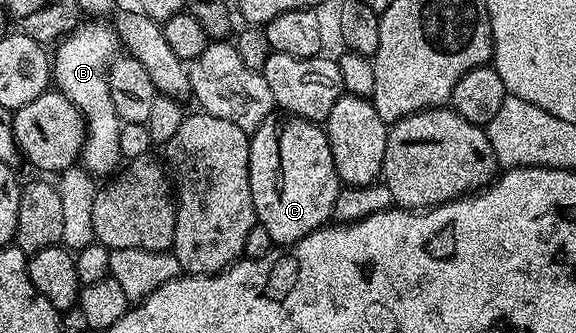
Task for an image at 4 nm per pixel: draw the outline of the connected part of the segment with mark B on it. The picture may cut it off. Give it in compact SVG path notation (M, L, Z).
M88 18L76 25L67 36L55 45L52 61L52 79L55 87L84 115L86 131L82 168L93 177L108 178L121 167L118 136L122 123L114 110L114 98L108 85L108 68L121 51L122 45L115 27L100 18Z

